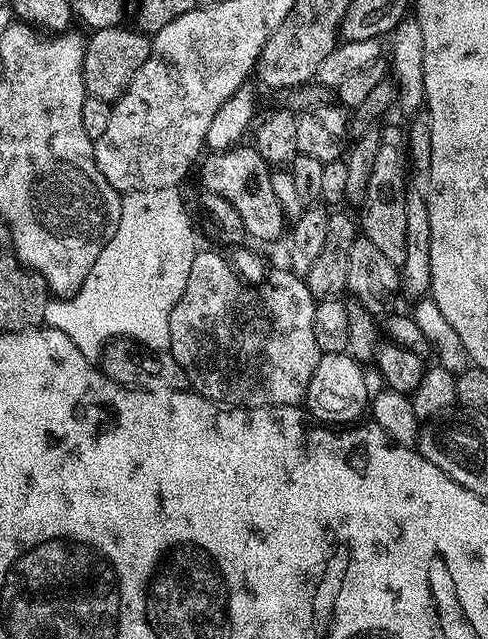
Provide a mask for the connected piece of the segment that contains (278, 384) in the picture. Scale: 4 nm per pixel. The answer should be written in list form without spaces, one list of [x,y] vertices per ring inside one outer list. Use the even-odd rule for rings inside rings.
[[[202,248],[191,262],[191,271],[187,274],[187,287],[183,287],[183,295],[179,295],[179,303],[171,307],[171,339],[169,340],[168,356],[183,367],[183,371],[189,377],[189,384],[201,396],[209,398],[230,407],[244,407],[257,409],[261,405],[296,405],[300,406],[305,400],[305,392],[311,383],[311,375],[315,375],[315,367],[319,363],[322,352],[319,343],[315,343],[315,299],[311,295],[308,285],[302,278],[292,271],[285,271],[282,277],[277,277],[273,282],[270,280],[262,293],[256,293],[256,288],[246,287],[237,276],[232,264],[221,253],[212,253],[211,250]]]

